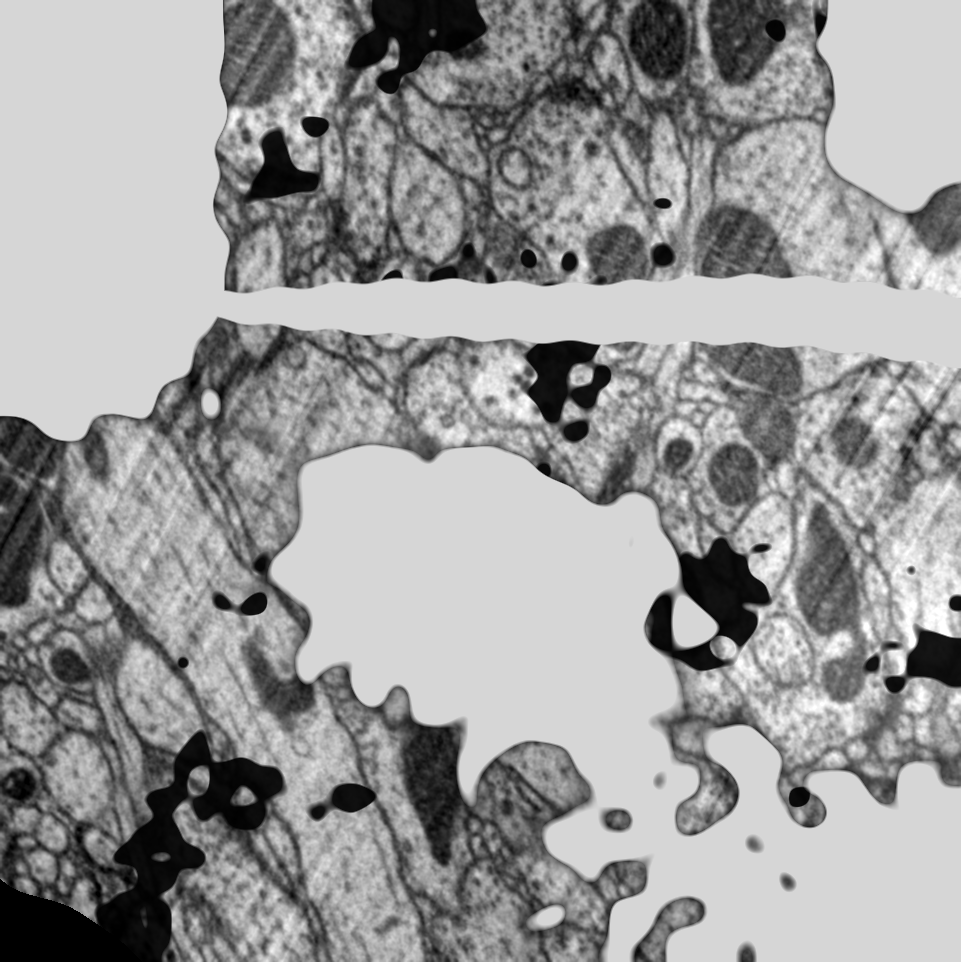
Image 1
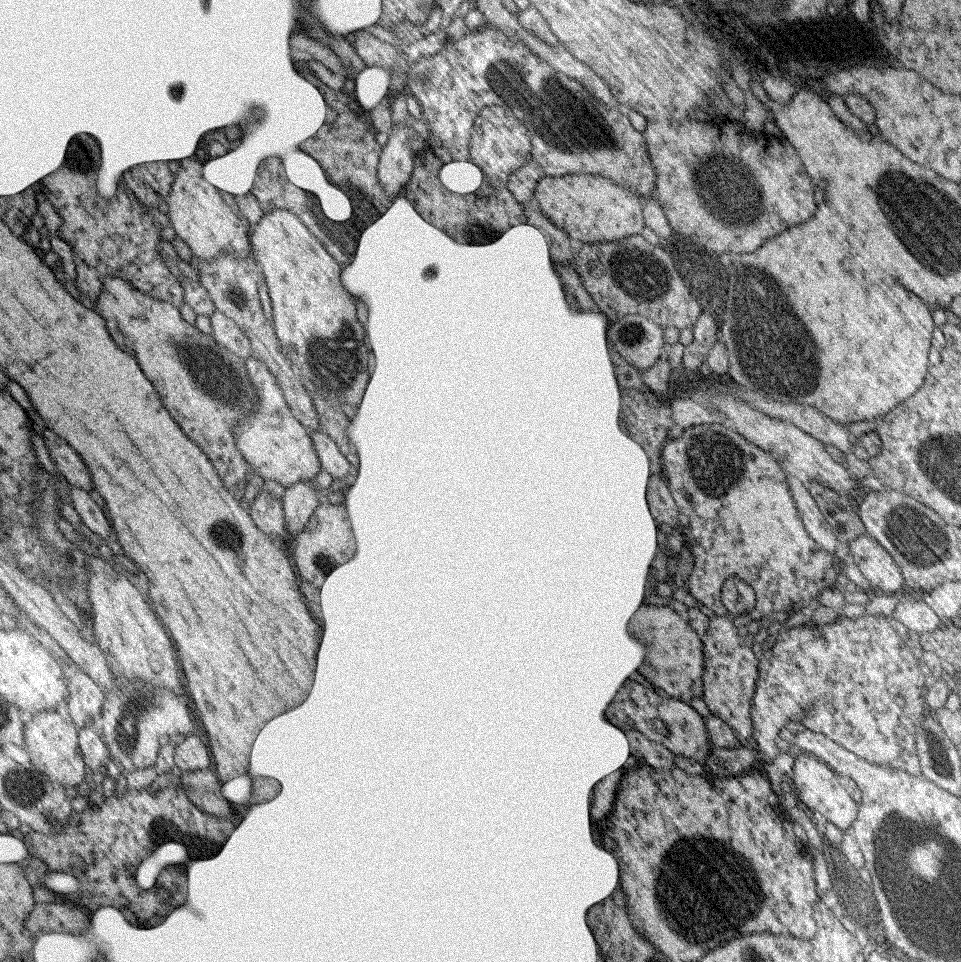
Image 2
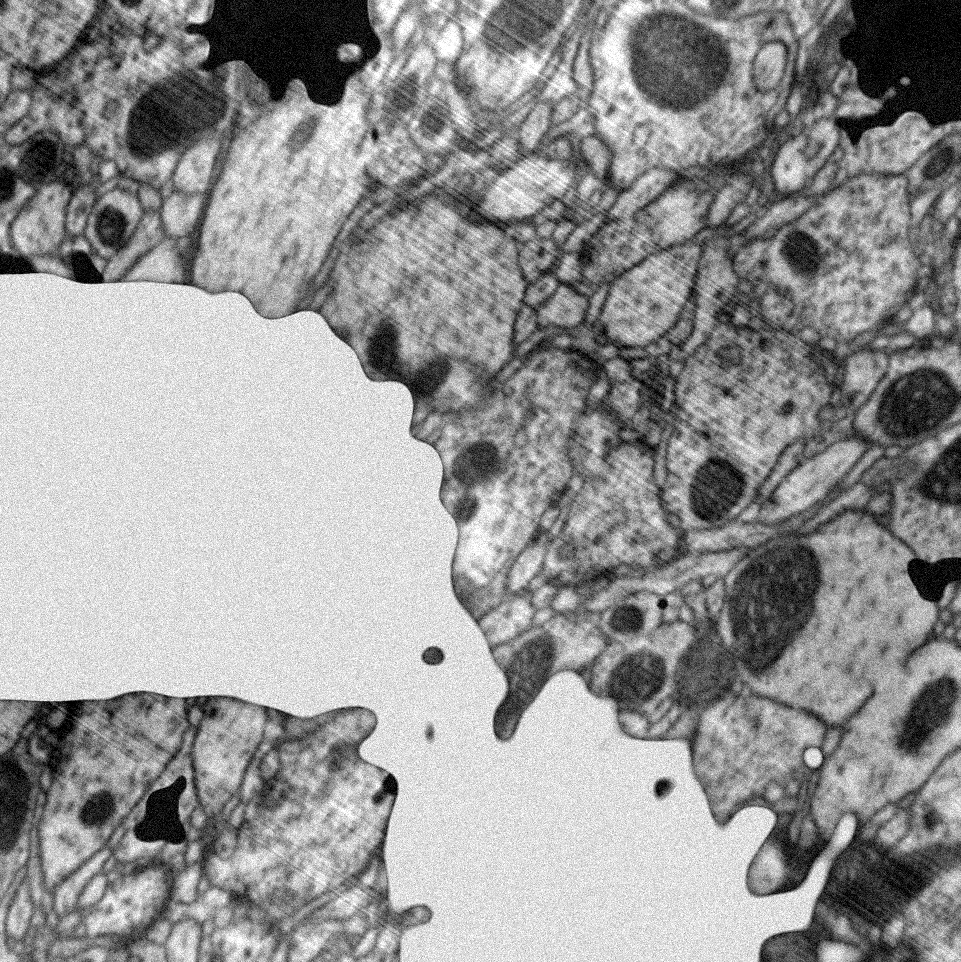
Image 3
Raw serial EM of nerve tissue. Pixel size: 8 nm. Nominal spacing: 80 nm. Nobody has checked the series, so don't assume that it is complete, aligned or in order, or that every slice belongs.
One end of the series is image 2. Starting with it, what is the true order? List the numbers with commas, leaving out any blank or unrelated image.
2, 1, 3

